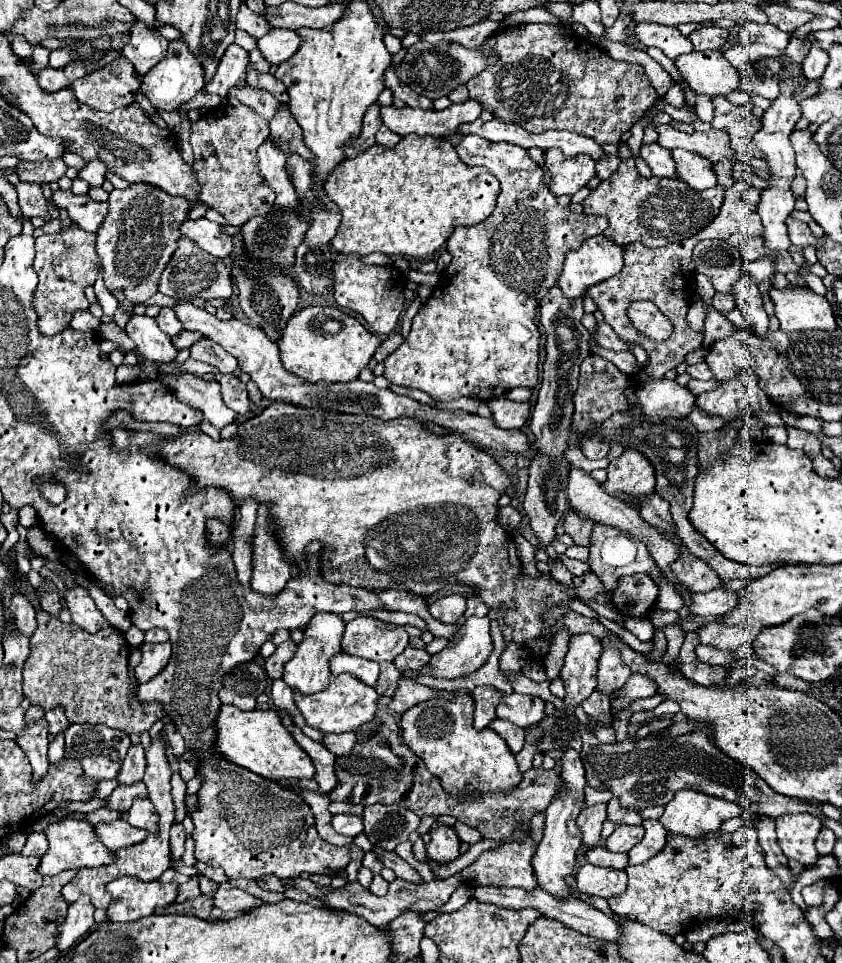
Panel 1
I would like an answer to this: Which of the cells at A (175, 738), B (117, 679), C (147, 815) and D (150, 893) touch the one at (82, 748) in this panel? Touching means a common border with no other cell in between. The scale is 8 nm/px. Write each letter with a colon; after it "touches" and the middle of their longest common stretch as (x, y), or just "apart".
A: apart
B: touches (103, 724)
C: apart
D: apart

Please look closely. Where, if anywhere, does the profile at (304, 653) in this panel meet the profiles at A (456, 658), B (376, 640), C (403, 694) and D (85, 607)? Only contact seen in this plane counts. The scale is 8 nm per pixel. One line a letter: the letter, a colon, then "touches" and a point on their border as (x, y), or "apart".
A: apart
B: touches (342, 636)
C: apart
D: apart

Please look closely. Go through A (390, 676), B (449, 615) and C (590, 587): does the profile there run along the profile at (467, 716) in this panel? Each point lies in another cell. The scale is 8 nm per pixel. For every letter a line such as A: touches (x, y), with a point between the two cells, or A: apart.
A: apart
B: apart
C: apart

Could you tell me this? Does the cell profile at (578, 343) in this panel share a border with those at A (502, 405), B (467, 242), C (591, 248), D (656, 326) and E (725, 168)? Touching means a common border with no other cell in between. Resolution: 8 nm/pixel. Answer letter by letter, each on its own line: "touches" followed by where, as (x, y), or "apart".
A: touches (531, 413)
B: touches (545, 295)
C: touches (565, 295)
D: apart
E: apart

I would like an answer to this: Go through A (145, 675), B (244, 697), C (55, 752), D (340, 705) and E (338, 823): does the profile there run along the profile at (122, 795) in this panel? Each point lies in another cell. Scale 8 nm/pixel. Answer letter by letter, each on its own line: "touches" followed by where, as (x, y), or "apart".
A: apart
B: apart
C: apart
D: apart
E: apart

